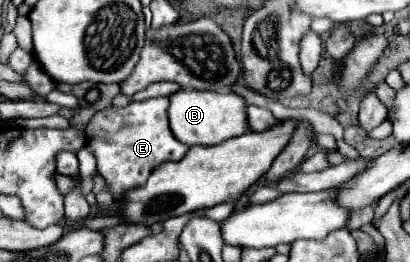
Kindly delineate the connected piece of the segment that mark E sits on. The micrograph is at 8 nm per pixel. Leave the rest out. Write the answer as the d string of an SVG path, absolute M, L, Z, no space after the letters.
M149 98L143 102L131 102L125 108L107 108L97 112L87 128L87 146L97 158L97 170L111 188L111 194L121 200L127 190L147 182L151 170L167 160L181 160L189 146L179 142L167 120L169 98Z

